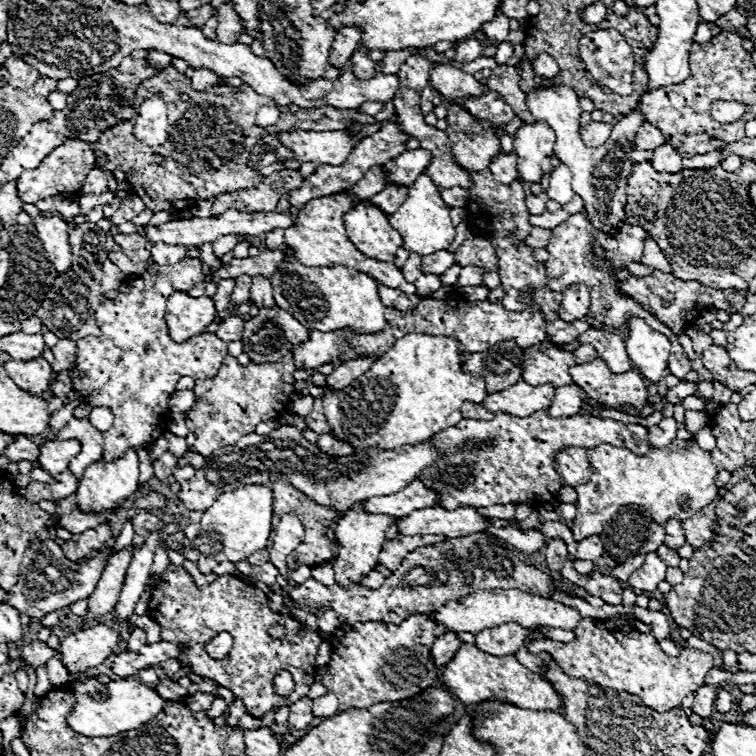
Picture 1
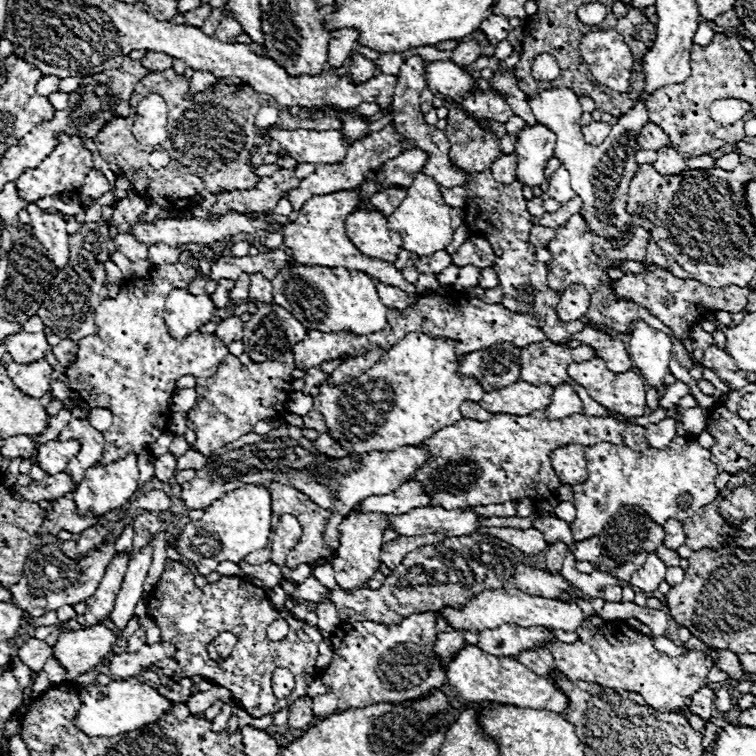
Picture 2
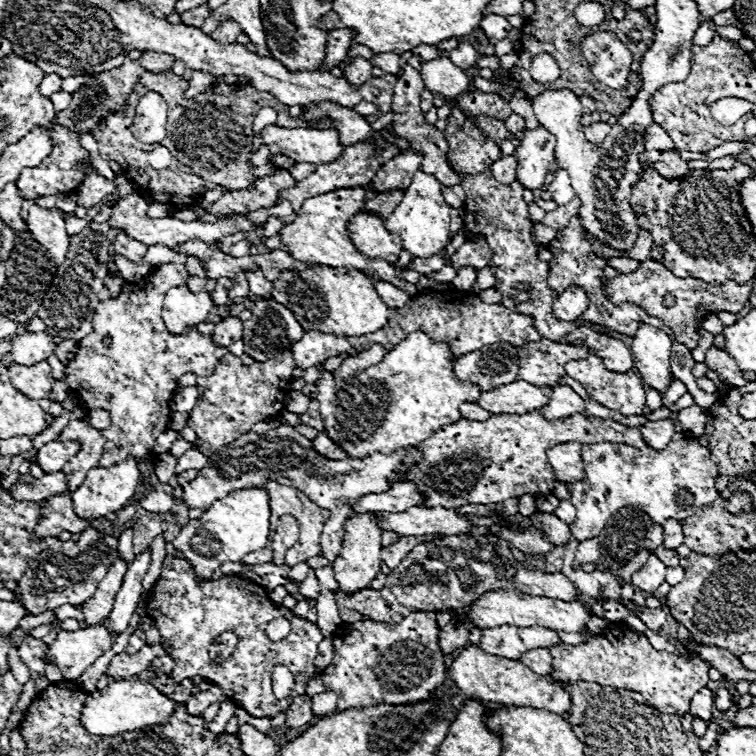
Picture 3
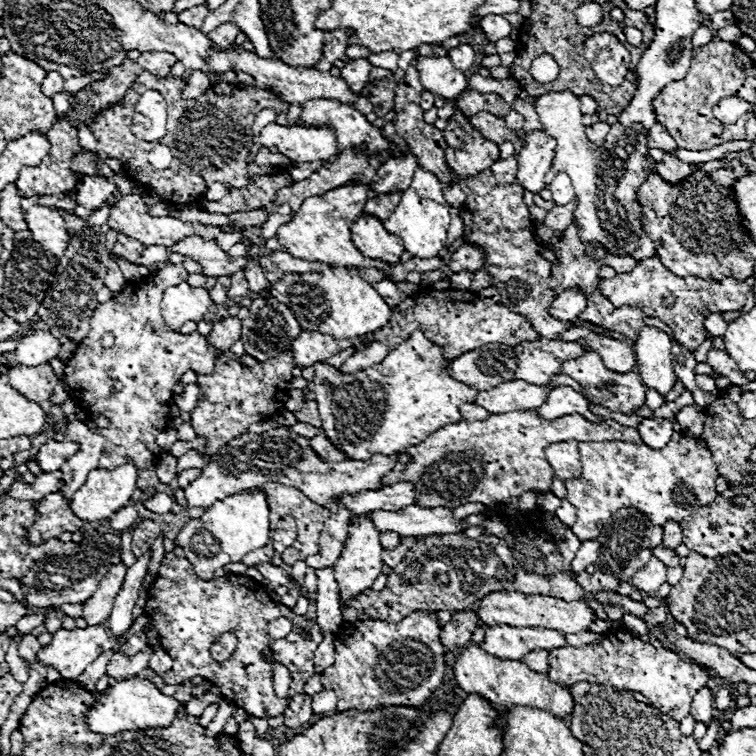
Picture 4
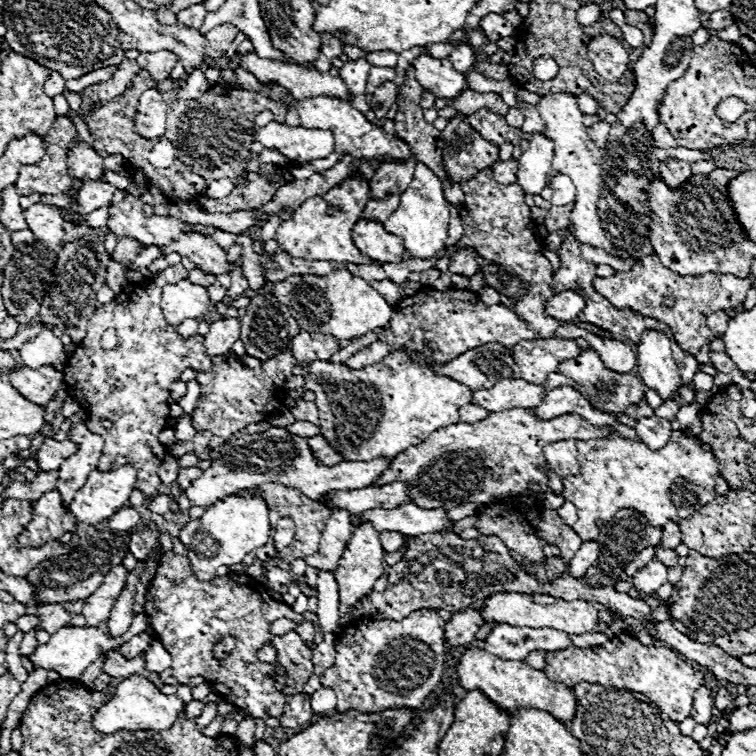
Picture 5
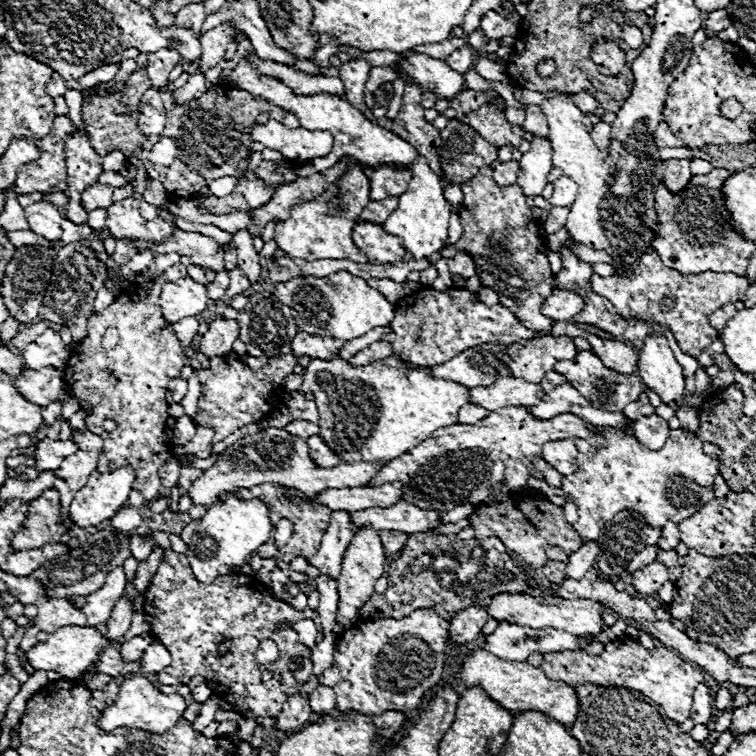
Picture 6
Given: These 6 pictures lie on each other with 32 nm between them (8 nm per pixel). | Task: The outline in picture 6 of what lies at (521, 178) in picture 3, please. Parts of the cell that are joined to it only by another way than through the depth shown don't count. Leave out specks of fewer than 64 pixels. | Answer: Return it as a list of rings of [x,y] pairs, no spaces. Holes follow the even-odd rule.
[[[534,136],[530,150],[522,154],[518,164],[520,170],[516,184],[526,196],[540,196],[548,184],[548,172],[552,168],[552,142],[548,142],[548,138]]]

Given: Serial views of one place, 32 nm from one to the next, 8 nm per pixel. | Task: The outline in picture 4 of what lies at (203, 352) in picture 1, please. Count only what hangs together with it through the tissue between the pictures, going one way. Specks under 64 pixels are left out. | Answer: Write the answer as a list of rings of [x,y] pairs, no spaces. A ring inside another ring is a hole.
[[[166,264],[156,274],[146,276],[142,284],[126,284],[118,296],[104,302],[104,332],[94,332],[92,316],[92,330],[78,344],[78,350],[64,368],[64,380],[74,390],[76,398],[80,398],[80,406],[88,412],[104,412],[106,418],[110,418],[108,430],[92,426],[106,438],[100,468],[108,470],[108,466],[118,466],[126,462],[126,458],[132,458],[140,470],[138,488],[142,490],[154,490],[160,482],[156,478],[156,462],[160,460],[156,436],[166,430],[170,420],[172,386],[186,370],[212,374],[216,358],[224,354],[214,352],[208,346],[208,338],[197,331],[182,336],[168,330],[164,324],[160,314],[164,290],[186,282],[186,278],[188,272],[182,264]],[[106,332],[114,334],[112,348],[100,344]]]

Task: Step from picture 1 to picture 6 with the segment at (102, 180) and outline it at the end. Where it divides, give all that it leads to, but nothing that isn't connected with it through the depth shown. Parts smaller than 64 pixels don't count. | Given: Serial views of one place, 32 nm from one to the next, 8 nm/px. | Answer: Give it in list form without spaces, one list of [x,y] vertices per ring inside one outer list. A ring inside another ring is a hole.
[[[94,182],[88,186],[88,190],[82,192],[82,206],[92,212],[96,208],[108,208],[114,200],[112,200],[112,192],[114,188],[104,186],[100,182]]]

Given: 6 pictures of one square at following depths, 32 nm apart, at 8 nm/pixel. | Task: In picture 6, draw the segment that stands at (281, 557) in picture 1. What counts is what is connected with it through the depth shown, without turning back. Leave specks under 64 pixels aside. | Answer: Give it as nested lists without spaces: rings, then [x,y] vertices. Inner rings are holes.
[[[280,520],[278,526],[274,528],[274,540],[276,540],[276,546],[278,546],[278,548],[286,546],[288,540],[290,540],[290,536],[292,536],[292,532],[294,532],[292,522],[290,522],[290,520]]]

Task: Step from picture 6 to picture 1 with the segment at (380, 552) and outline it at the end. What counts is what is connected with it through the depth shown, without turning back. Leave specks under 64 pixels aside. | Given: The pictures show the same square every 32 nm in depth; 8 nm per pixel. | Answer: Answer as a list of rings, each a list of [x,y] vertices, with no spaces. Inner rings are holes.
[[[356,502],[350,506],[350,510],[338,520],[336,524],[336,544],[340,550],[340,556],[332,562],[332,568],[336,570],[336,582],[340,586],[358,584],[358,580],[364,574],[370,574],[378,566],[378,554],[382,550],[382,544],[386,540],[386,530],[394,524],[394,518],[370,514],[364,510],[364,502]]]

